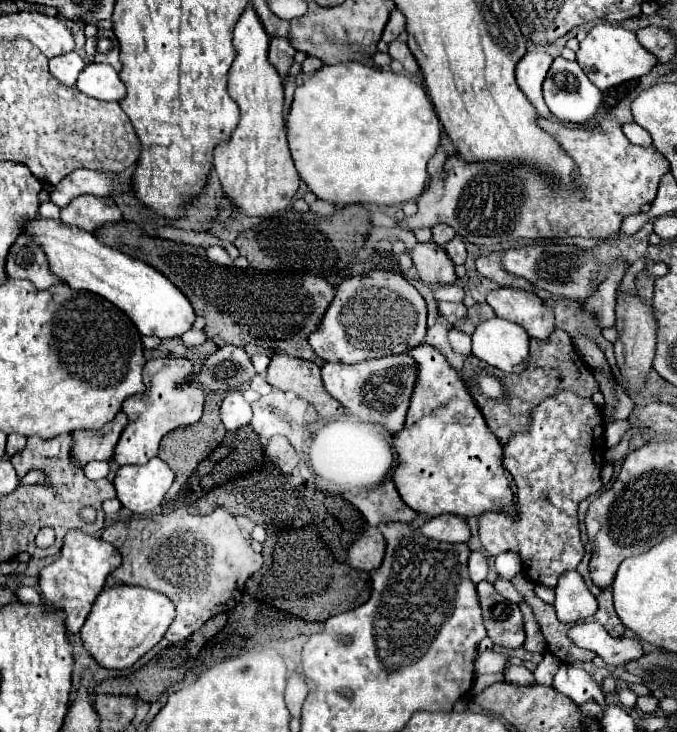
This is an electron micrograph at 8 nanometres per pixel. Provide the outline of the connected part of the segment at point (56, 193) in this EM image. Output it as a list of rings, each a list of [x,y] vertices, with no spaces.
[[[74,170],[62,182],[52,186],[50,198],[56,206],[68,206],[76,196],[94,194],[94,196],[112,196],[114,190],[114,174],[98,172],[98,170]]]

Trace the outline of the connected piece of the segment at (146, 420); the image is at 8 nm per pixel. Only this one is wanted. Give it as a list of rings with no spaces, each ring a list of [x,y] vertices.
[[[154,358],[144,366],[144,384],[146,390],[138,396],[126,398],[122,410],[128,416],[128,424],[116,444],[114,460],[124,464],[146,464],[152,456],[158,454],[160,440],[180,426],[188,426],[200,420],[204,406],[204,390],[190,384],[190,374],[196,368],[184,358]]]

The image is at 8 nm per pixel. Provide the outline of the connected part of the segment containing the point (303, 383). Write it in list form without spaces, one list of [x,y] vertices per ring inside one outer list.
[[[274,354],[268,366],[266,382],[278,390],[298,394],[310,402],[322,418],[338,418],[344,414],[342,406],[326,394],[320,380],[320,368],[314,362],[292,358],[288,354]]]

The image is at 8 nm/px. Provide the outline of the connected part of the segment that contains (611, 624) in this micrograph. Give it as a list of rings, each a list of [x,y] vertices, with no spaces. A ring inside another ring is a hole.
[[[604,590],[604,600],[598,600],[598,612],[594,614],[594,622],[600,622],[612,636],[624,634],[624,624],[620,622],[614,606],[612,606],[612,590]]]

